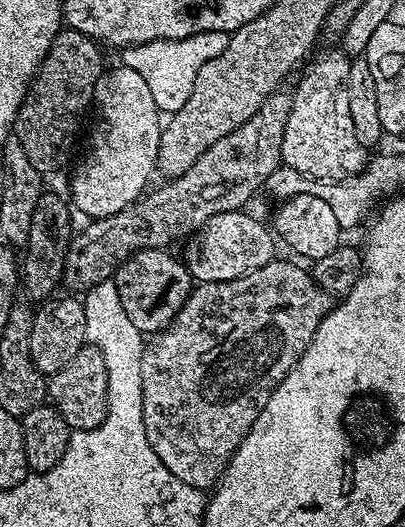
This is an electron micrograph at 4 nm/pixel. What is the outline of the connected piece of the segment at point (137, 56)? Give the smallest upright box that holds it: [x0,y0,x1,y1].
[122,31,230,113]

